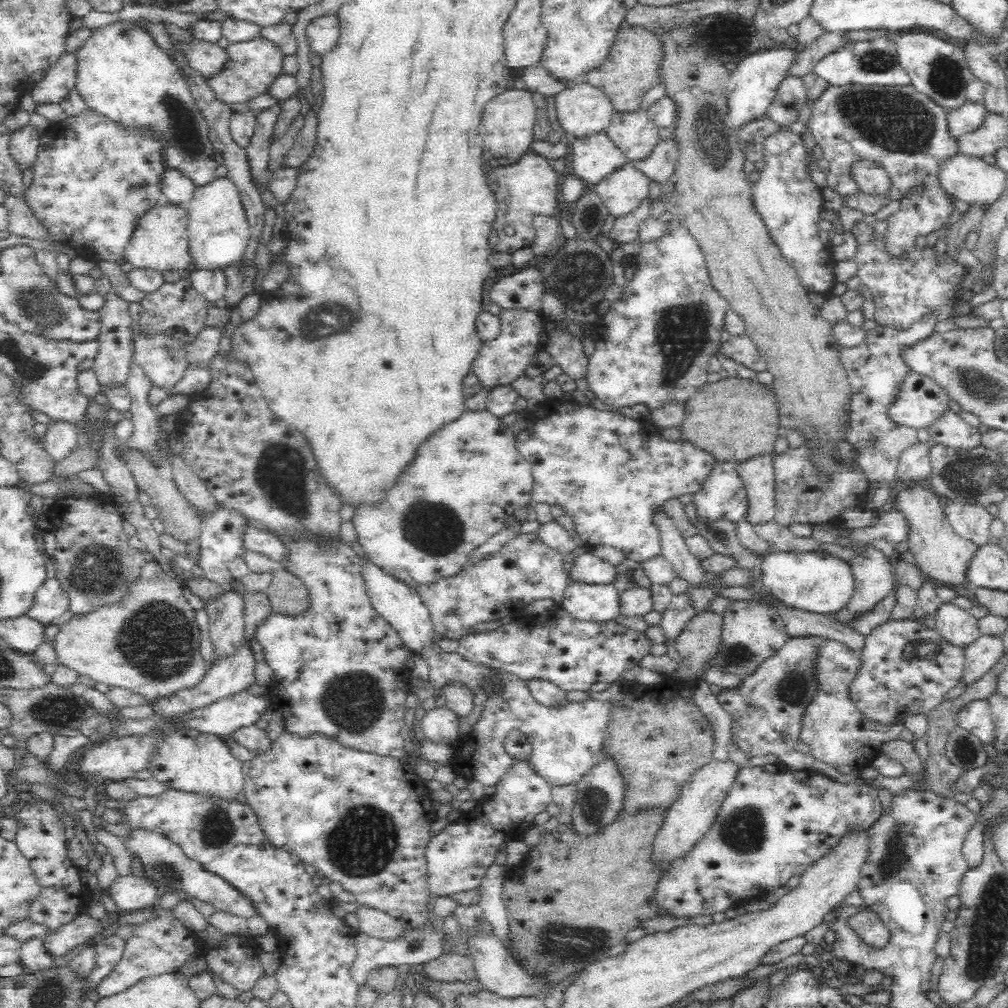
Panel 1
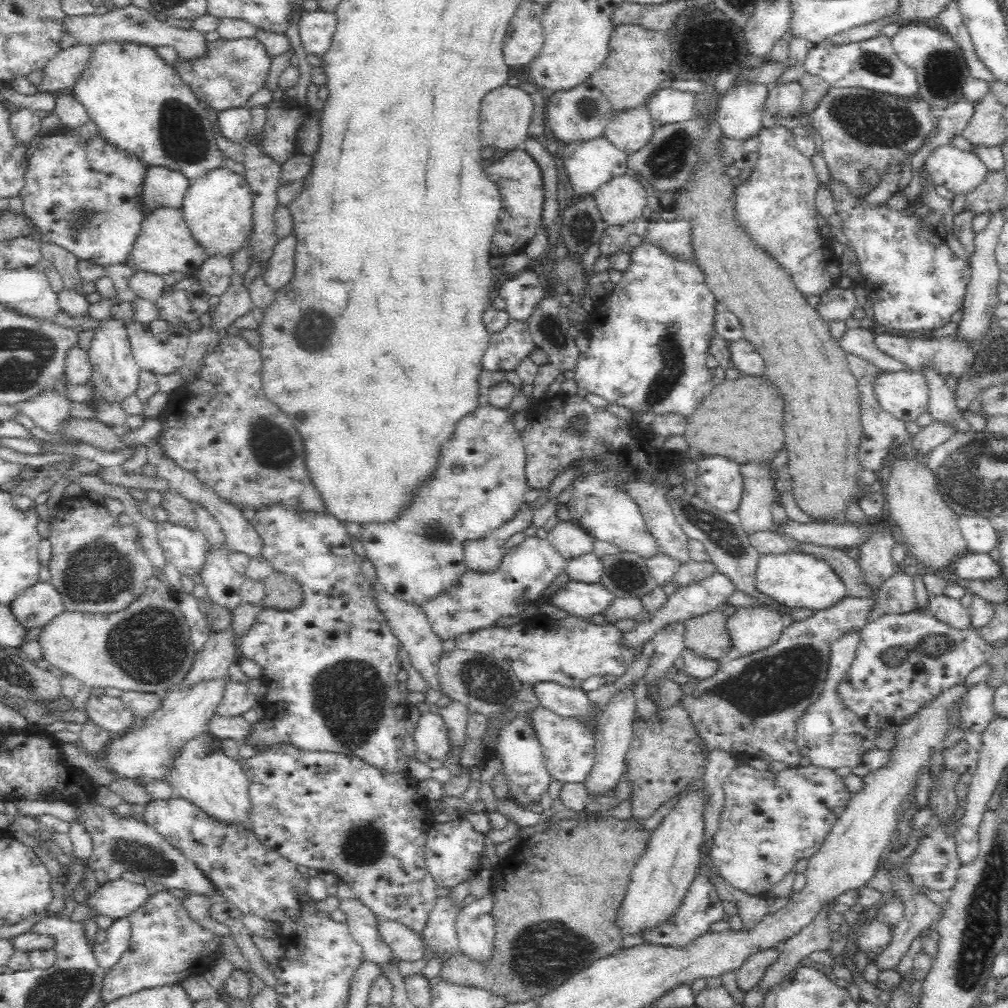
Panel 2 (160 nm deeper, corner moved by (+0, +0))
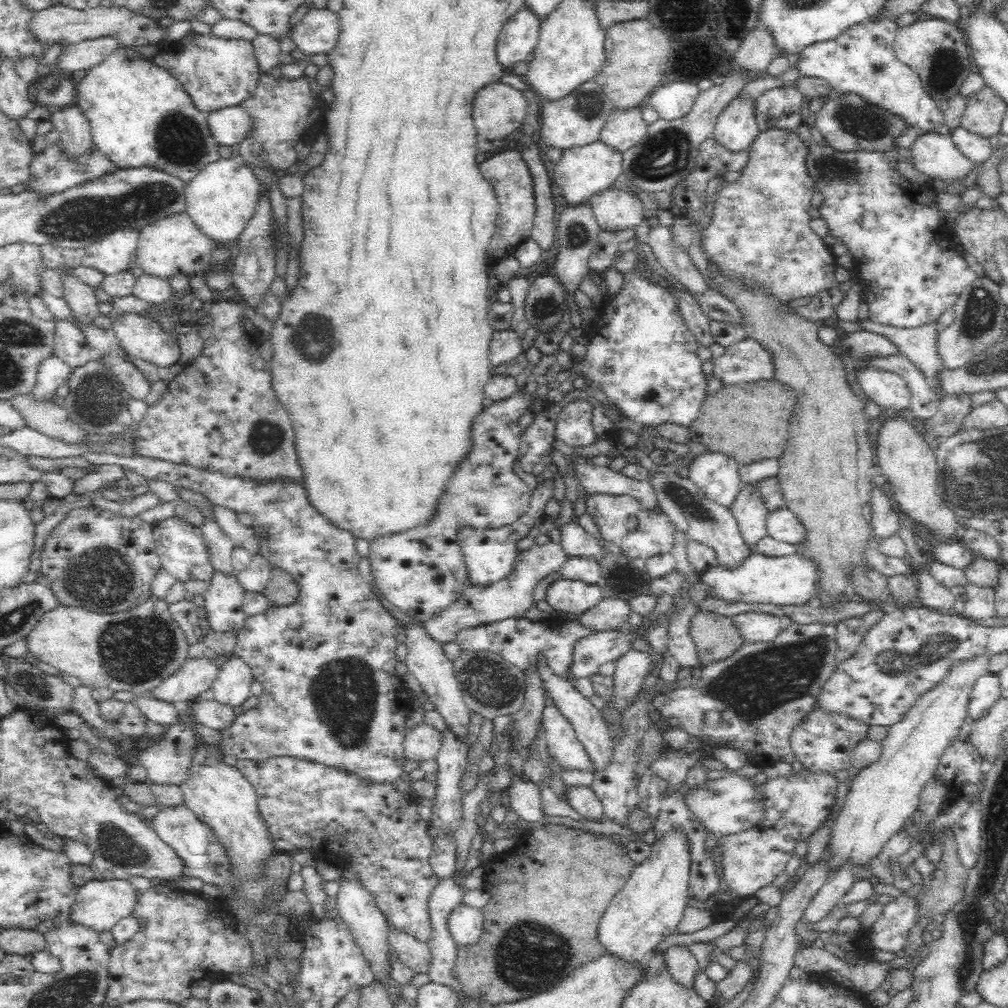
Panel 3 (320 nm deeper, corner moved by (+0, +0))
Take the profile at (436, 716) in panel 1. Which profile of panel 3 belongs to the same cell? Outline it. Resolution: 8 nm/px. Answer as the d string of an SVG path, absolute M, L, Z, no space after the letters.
M420 723L408 730L404 742L406 760L430 761L440 753L443 737L440 730L426 723Z

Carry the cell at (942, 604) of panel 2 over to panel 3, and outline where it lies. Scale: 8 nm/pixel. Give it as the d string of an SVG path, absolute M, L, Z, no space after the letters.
M925 567L916 569L916 580L918 586L918 605L936 609L941 612L952 611L957 598L952 594L951 589L944 588L941 584L938 584L938 582L927 573Z

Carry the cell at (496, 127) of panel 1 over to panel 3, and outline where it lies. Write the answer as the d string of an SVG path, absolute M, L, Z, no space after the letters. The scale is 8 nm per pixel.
M494 82L478 90L472 108L477 140L491 140L497 145L520 131L526 118L528 100L522 91L508 84Z

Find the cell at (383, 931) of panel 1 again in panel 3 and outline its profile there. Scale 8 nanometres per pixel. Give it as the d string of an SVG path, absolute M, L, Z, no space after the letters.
M397 928L388 929L387 939L395 957L414 973L428 973L431 952L427 943Z

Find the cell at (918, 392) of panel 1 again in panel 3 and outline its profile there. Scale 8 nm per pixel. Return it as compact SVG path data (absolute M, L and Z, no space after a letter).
M866 366L856 370L856 382L882 409L903 415L911 408L913 395L900 375Z

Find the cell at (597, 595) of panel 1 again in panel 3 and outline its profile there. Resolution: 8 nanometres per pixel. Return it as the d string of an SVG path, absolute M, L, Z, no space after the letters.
M561 578L547 588L545 600L555 611L578 616L596 606L604 597L596 584Z

